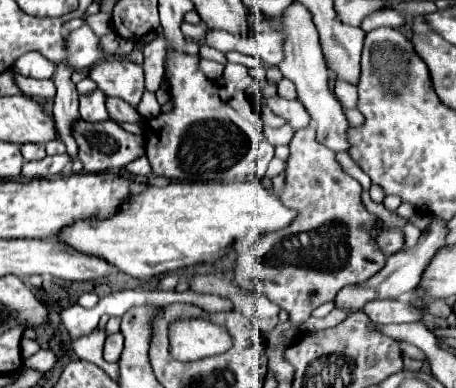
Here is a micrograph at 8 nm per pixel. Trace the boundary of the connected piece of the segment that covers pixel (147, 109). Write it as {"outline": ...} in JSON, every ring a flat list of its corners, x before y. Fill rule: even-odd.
{"outline":[[144,92,142,102,138,104,138,110,140,110,146,118,152,118,152,116,158,116,158,114,160,114,160,104,158,104,158,100,156,100,154,94]]}

